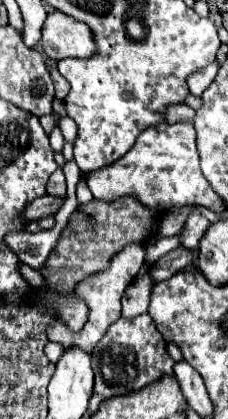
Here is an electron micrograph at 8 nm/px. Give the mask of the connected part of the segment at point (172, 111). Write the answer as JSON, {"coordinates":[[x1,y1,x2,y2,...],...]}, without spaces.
{"coordinates":[[185,103,175,104,167,108,165,112,166,121,168,123,176,123,182,120,191,120,195,116,195,110]]}

